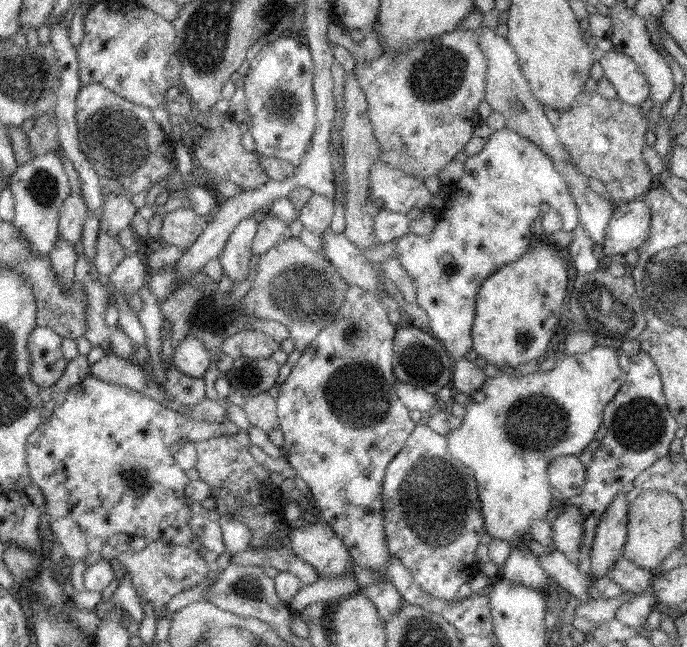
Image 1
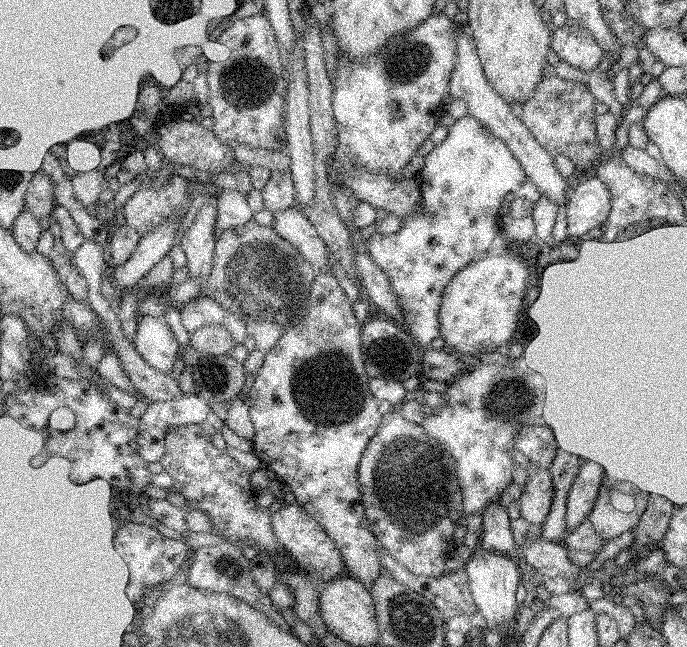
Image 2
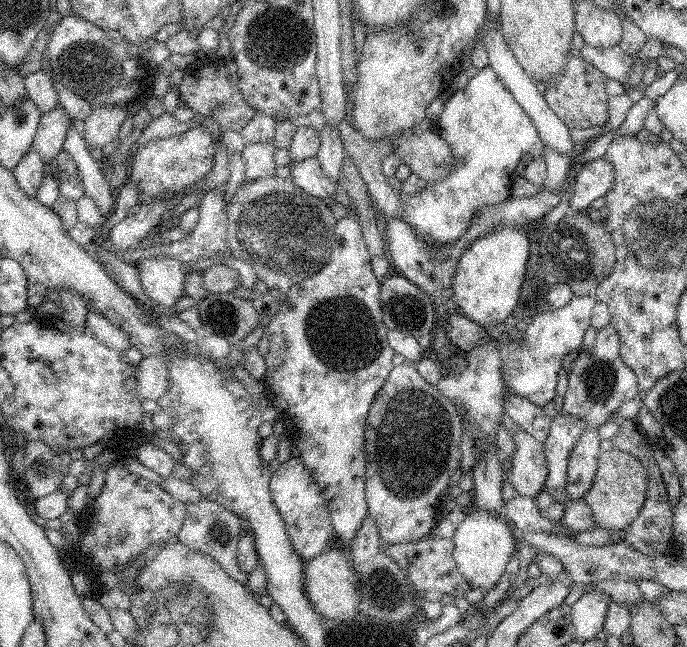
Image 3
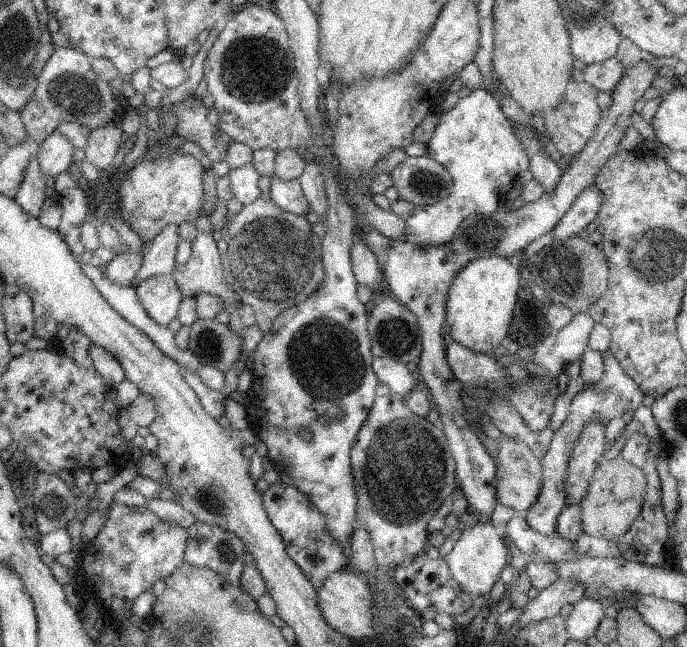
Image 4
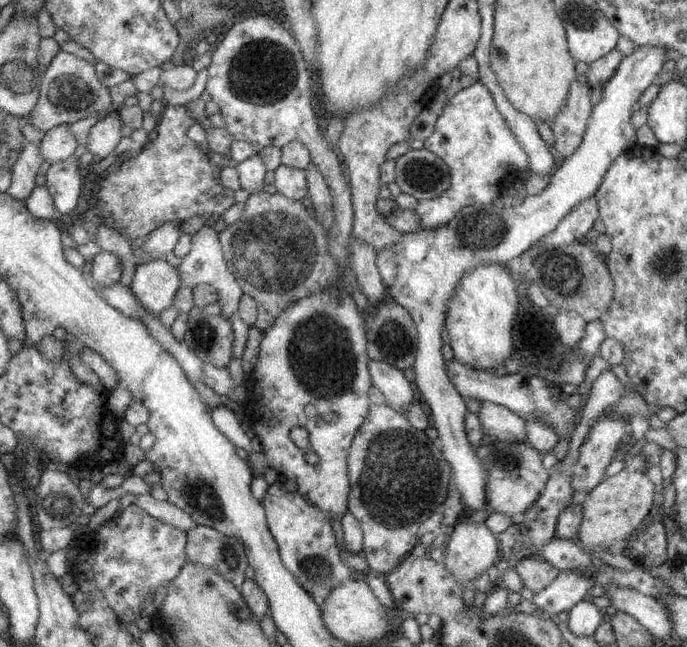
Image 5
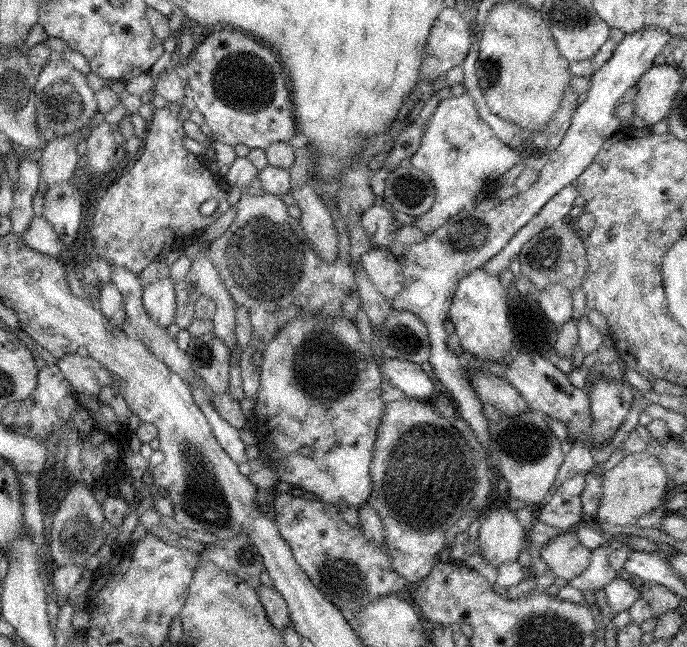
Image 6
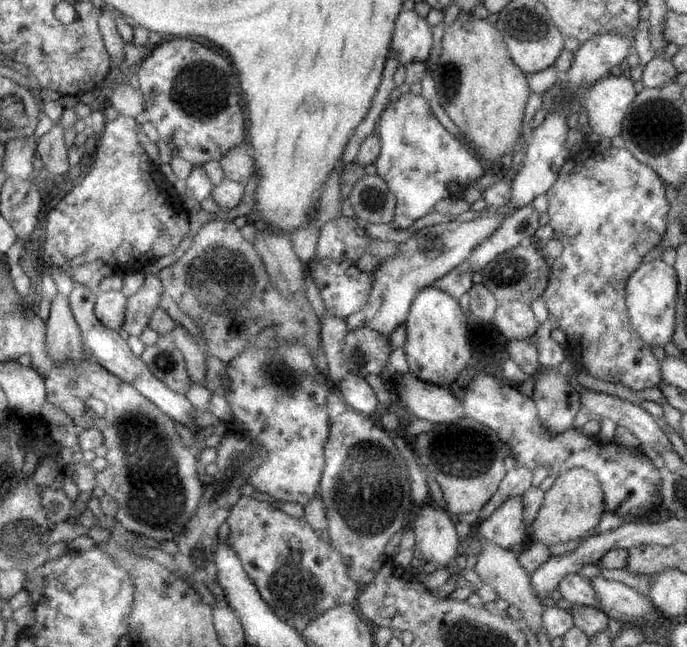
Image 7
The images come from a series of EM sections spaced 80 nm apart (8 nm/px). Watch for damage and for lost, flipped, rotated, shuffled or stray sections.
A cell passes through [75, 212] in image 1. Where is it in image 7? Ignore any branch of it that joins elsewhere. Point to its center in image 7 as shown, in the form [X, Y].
[19, 162]

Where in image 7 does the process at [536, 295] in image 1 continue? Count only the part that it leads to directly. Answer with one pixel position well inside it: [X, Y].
[438, 348]

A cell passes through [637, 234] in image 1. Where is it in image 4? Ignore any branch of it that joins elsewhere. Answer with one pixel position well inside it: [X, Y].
[583, 212]

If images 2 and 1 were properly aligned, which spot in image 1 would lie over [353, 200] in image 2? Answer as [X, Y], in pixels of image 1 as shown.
[391, 209]

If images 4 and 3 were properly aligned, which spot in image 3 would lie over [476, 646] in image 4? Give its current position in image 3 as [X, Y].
[480, 631]

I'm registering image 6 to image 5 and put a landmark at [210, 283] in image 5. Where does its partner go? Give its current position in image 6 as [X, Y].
[208, 296]

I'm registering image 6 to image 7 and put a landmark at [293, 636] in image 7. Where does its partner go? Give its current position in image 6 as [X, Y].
[348, 632]

